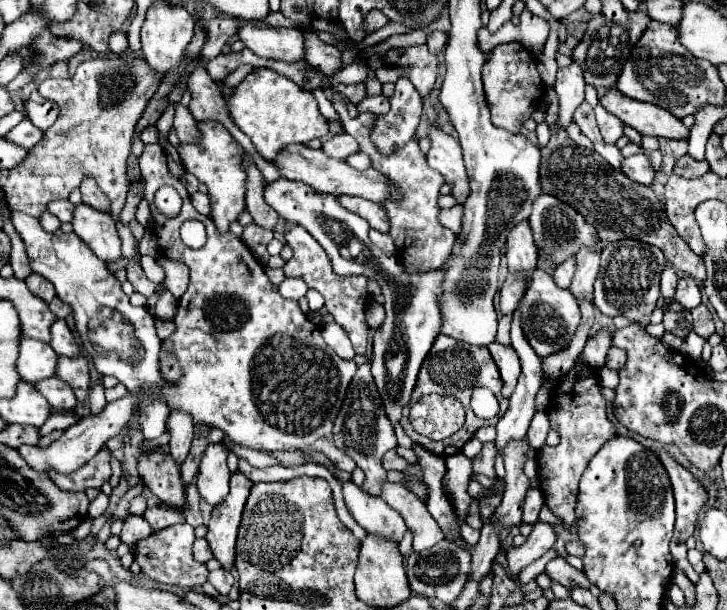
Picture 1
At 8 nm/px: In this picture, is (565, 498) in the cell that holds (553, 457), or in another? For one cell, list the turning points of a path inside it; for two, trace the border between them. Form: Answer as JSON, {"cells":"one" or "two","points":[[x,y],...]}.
{"cells":"one","points":[[563,477]]}

